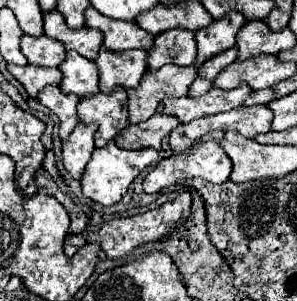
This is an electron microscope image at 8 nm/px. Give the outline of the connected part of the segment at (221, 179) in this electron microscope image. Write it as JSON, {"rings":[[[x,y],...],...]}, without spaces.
{"rings":[[[211,131],[203,139],[197,141],[197,149],[193,149],[191,153],[179,153],[179,155],[171,155],[171,157],[159,161],[155,165],[155,169],[143,181],[145,193],[159,193],[161,189],[167,189],[175,183],[181,183],[181,181],[193,179],[193,177],[201,177],[201,179],[205,179],[209,183],[217,183],[217,185],[229,181],[231,159],[227,157],[227,153],[223,151],[223,147],[219,143],[223,139],[223,135],[225,135],[223,131]]]}

